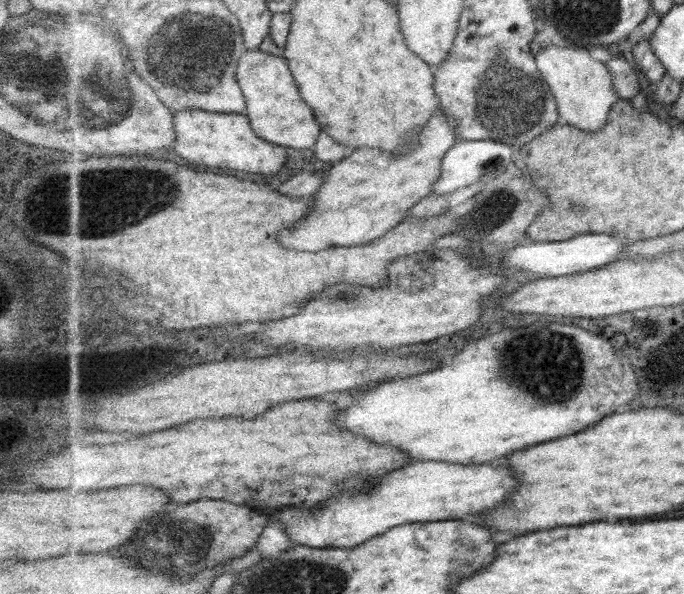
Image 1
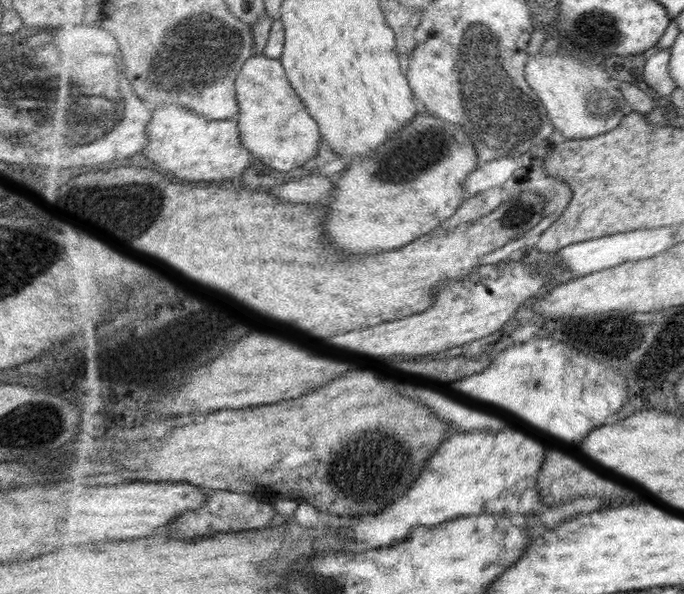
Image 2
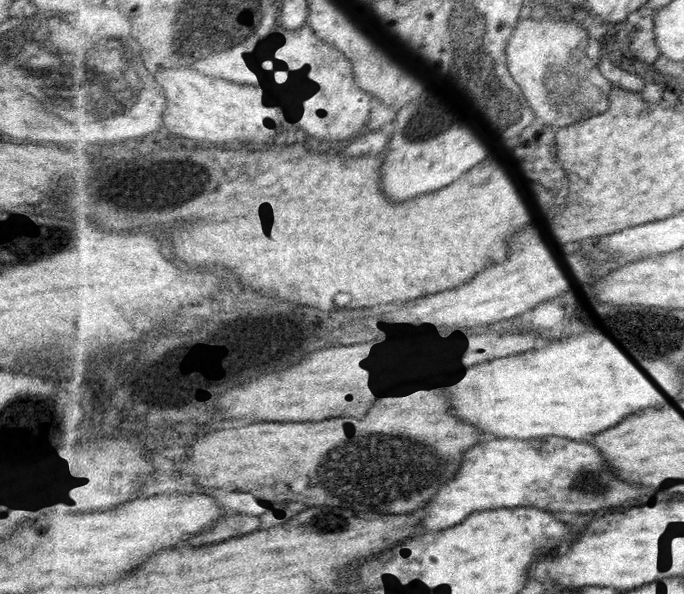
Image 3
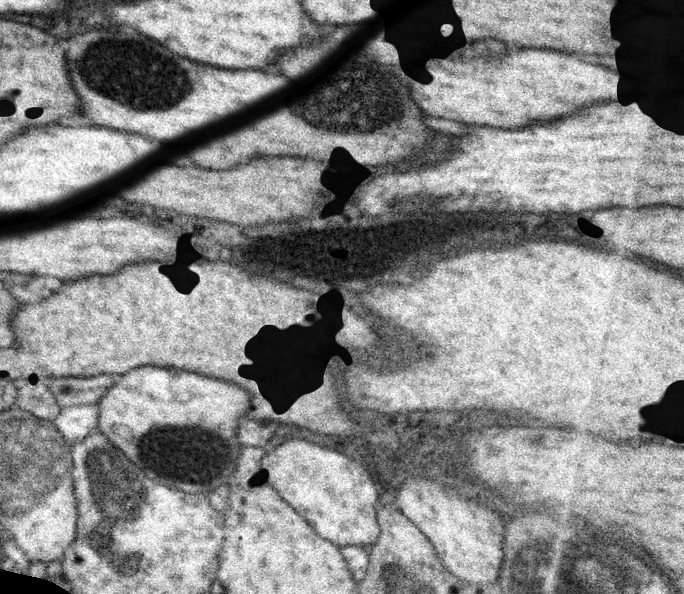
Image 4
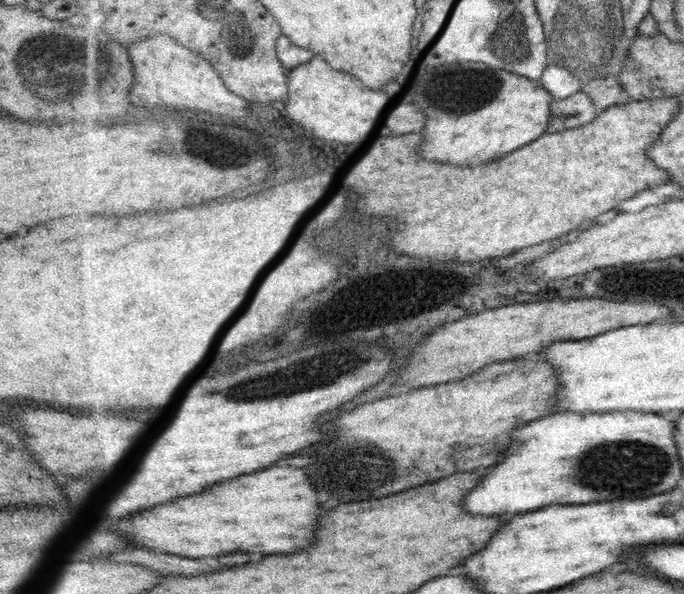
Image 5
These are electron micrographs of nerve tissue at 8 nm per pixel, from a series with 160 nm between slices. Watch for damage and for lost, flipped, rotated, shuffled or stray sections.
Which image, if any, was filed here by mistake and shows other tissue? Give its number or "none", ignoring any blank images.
none

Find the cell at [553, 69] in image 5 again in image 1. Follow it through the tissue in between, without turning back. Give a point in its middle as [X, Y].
[468, 162]

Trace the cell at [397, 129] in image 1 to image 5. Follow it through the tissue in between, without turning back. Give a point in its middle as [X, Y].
[351, 1]

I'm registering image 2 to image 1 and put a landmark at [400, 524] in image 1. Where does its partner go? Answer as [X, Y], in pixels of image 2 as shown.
[405, 524]

